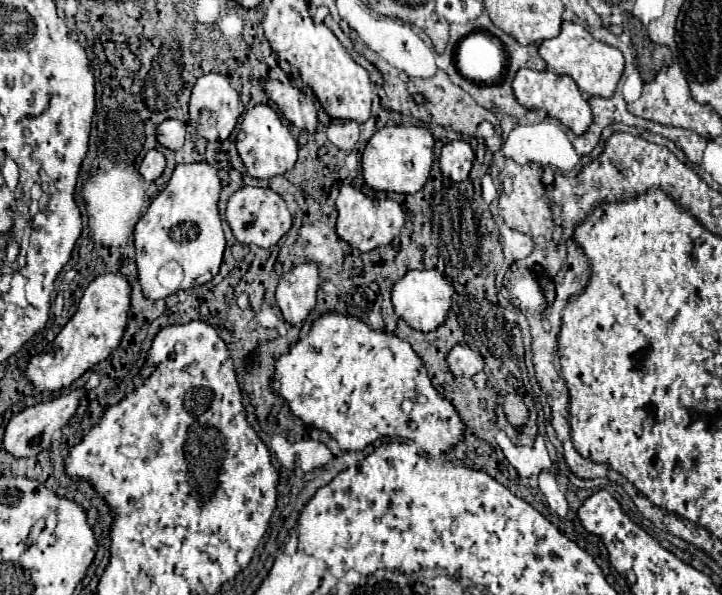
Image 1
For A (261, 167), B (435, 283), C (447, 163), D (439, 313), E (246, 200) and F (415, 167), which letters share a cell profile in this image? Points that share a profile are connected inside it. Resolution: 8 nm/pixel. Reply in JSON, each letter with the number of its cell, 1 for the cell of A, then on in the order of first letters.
{"A":1,"B":2,"C":3,"D":2,"E":4,"F":5}

